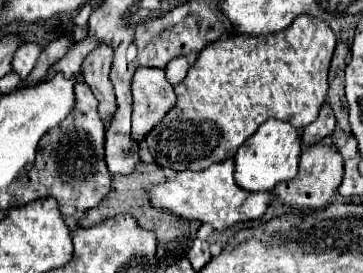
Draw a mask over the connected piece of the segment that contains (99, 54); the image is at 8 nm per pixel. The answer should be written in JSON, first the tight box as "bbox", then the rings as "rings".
{"bbox":[82,46,116,126],"rings":[[[100,46],[86,58],[82,66],[84,82],[90,84],[94,96],[98,98],[98,114],[104,126],[110,126],[116,112],[116,96],[112,90],[112,82],[108,80],[110,64],[112,64],[112,48]]]}

